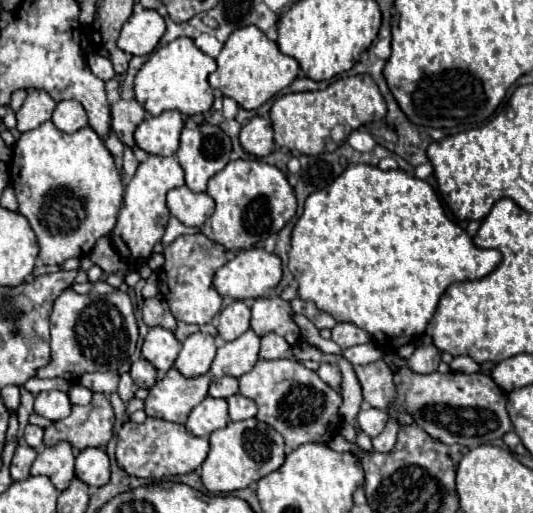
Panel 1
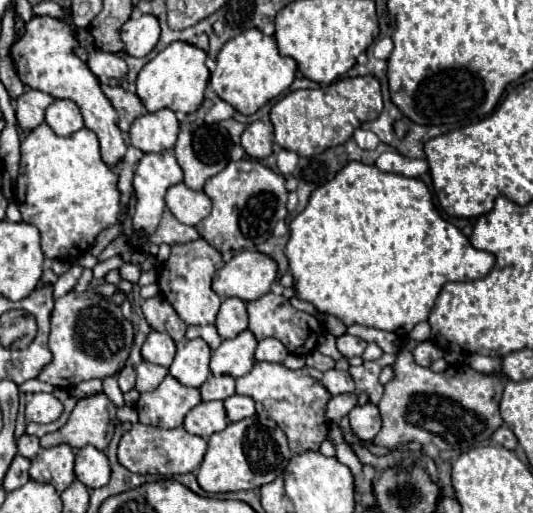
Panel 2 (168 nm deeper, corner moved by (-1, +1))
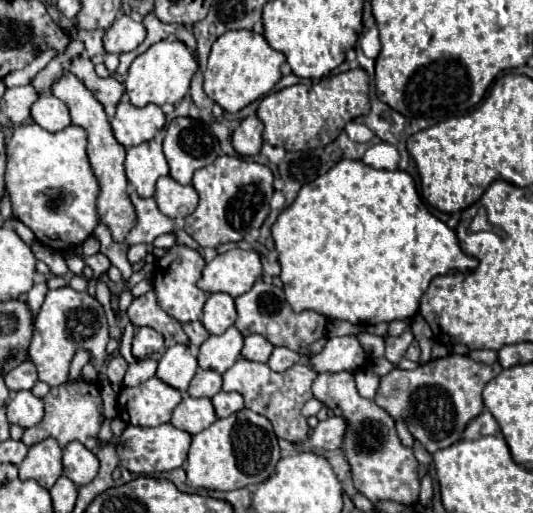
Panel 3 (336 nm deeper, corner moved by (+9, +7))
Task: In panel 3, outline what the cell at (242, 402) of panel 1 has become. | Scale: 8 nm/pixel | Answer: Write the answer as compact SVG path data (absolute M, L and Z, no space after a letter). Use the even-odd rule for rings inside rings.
M221 391L211 401L213 401L217 417L229 417L229 415L233 415L233 413L237 413L237 411L243 409L243 397L239 393Z

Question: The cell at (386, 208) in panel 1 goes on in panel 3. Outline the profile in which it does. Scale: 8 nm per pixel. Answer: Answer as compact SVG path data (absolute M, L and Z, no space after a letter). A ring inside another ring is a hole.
M341 159L325 175L303 185L297 199L279 213L271 231L273 241L277 239L281 281L289 305L295 311L311 309L353 325L411 319L417 315L421 295L433 277L469 273L479 265L461 249L455 231L427 211L409 173L377 171L353 159Z

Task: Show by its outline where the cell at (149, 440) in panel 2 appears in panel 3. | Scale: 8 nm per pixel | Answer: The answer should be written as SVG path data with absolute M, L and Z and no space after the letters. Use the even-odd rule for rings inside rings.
M171 423L159 427L127 425L121 437L117 437L115 445L117 445L117 455L121 457L121 465L125 465L125 469L129 469L131 473L151 475L151 473L161 473L161 471L171 471L181 467L191 447L191 435L187 431L173 427Z

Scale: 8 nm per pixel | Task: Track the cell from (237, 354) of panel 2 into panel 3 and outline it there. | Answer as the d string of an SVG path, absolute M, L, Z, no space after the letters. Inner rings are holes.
M229 327L221 335L211 335L197 353L201 369L213 369L217 373L225 373L241 355L243 335L237 327Z

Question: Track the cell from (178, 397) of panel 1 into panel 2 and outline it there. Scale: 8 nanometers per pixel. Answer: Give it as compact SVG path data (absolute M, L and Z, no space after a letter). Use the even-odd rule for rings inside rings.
M167 375L155 391L141 393L135 411L143 425L175 429L183 425L185 415L199 403L201 395L195 387L185 387L175 377Z

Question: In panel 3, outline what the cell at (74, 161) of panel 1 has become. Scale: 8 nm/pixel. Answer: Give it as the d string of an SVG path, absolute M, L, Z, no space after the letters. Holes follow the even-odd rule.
M37 123L15 129L7 143L5 187L11 197L13 215L21 219L39 243L65 253L79 247L99 223L99 183L87 159L87 133L77 125L49 133Z

